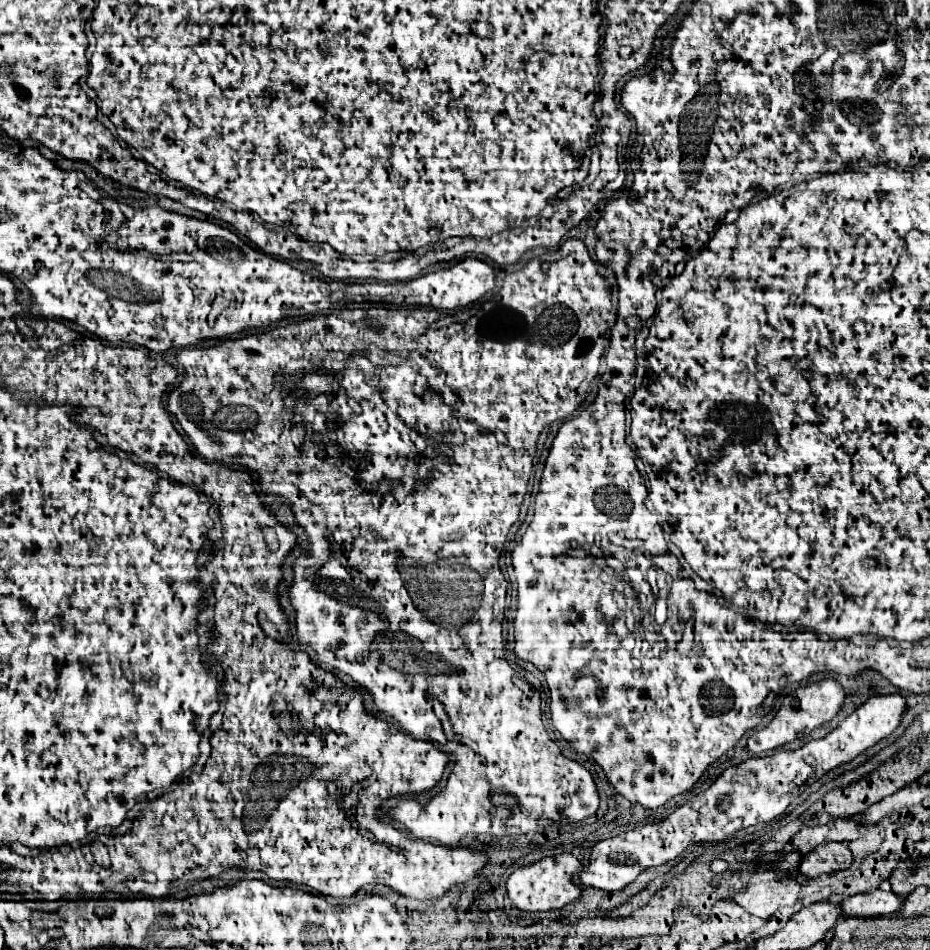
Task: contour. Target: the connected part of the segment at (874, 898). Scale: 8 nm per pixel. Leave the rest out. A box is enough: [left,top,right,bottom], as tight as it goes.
[839,888,903,918]

